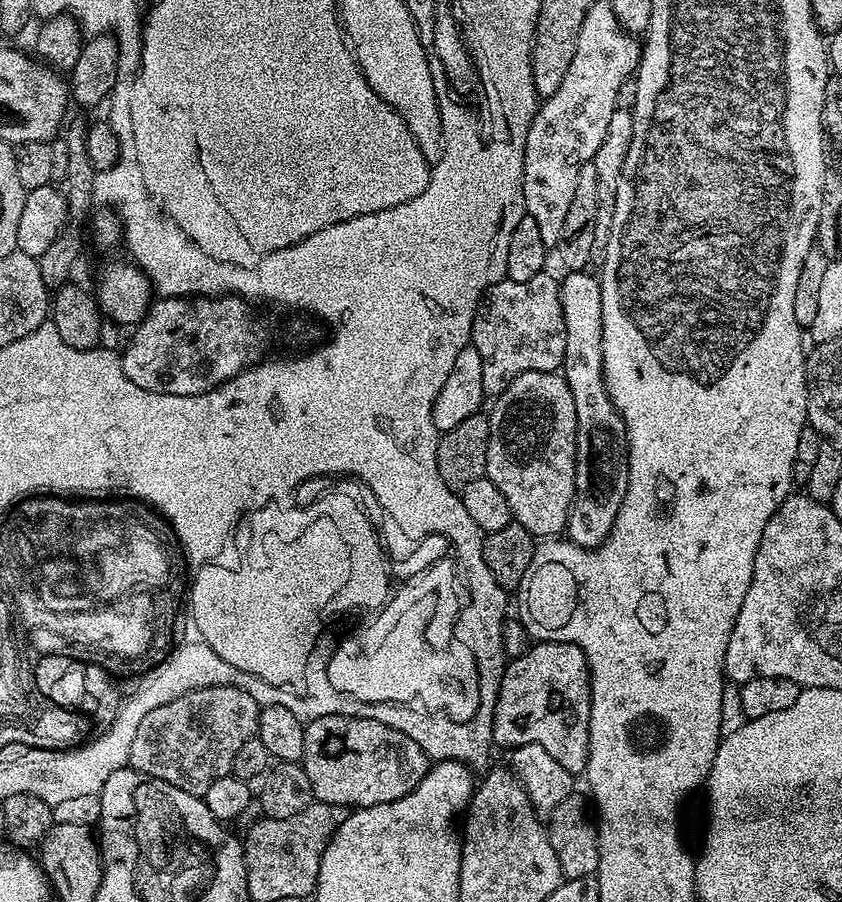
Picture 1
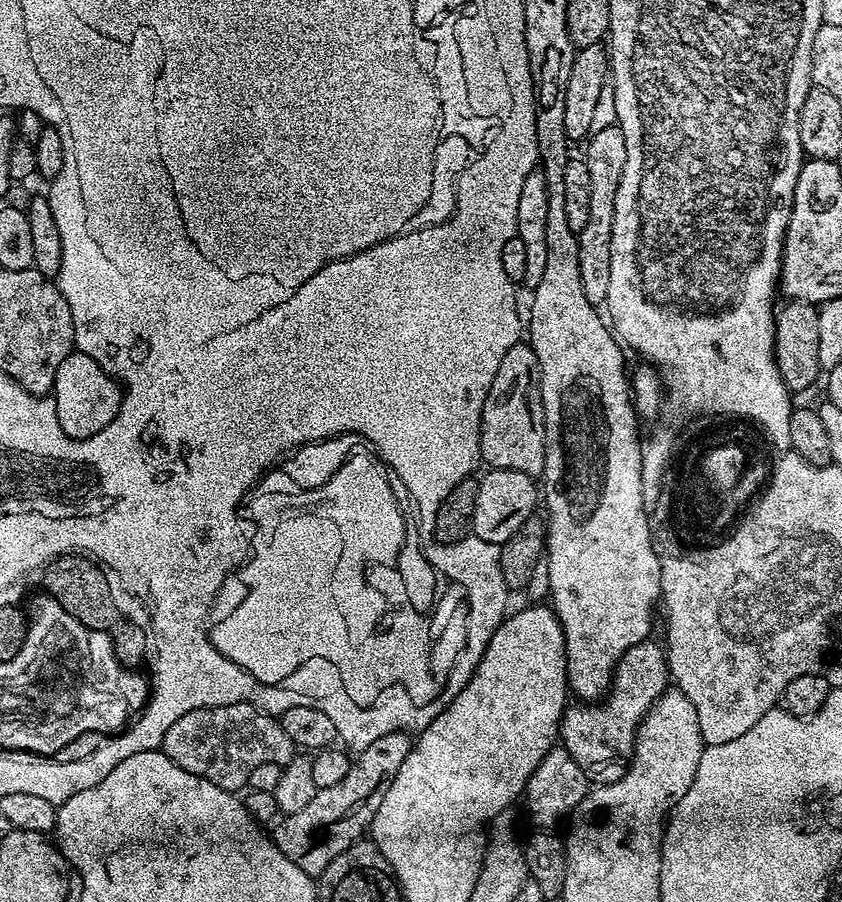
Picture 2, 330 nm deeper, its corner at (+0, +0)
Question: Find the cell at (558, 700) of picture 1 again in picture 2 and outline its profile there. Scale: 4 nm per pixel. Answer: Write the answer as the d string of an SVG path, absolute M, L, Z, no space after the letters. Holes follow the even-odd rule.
M654 640L638 642L622 654L603 702L572 702L564 709L559 743L582 766L589 781L597 785L618 782L626 774L644 715L656 705L663 692L669 691L668 658L665 649L661 645L659 648Z

